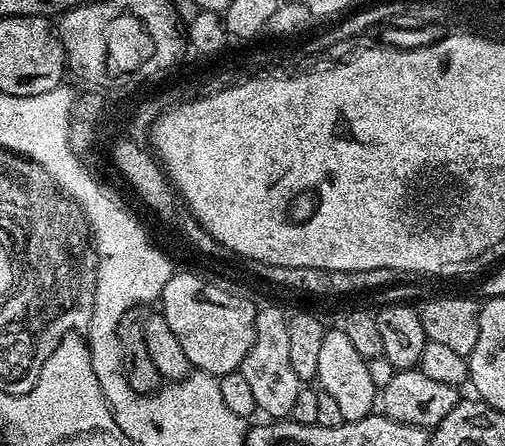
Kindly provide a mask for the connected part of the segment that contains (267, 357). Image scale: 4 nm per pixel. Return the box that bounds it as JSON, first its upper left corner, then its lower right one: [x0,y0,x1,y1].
[238,305,302,419]

